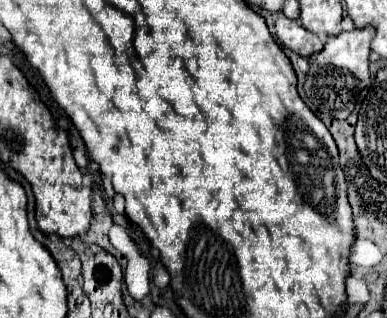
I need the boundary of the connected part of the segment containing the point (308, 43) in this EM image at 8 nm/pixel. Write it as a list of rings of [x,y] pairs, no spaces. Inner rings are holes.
[[[277,16],[277,38],[281,46],[297,52],[299,56],[311,56],[323,50],[323,40],[317,34],[307,32],[297,20],[289,20],[287,16]]]

